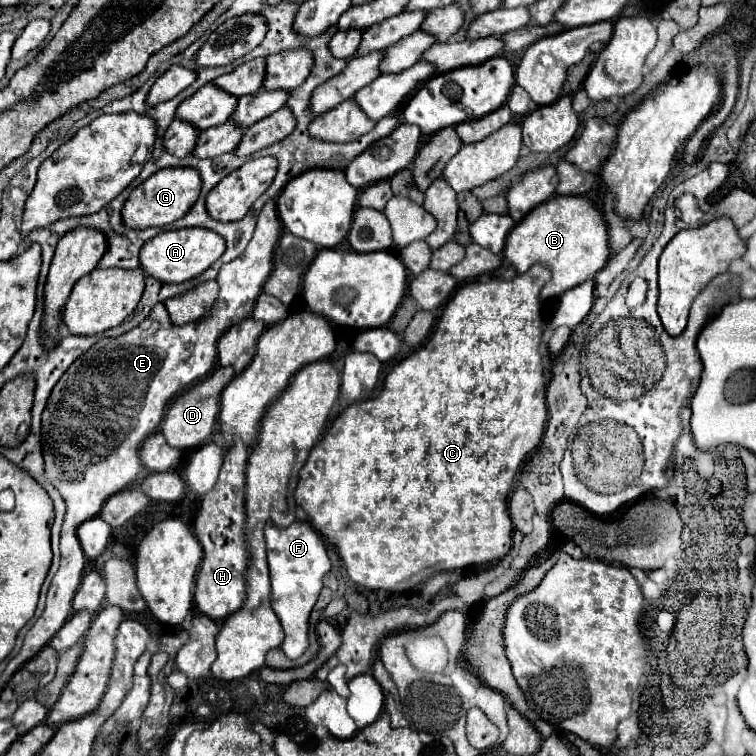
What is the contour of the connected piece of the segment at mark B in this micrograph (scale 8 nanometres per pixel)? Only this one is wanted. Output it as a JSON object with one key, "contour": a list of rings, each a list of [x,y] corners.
{"contour":[[[552,196],[512,228],[504,256],[518,274],[536,262],[546,264],[552,270],[552,278],[542,288],[540,298],[556,298],[574,288],[574,284],[594,278],[608,264],[610,244],[606,244],[606,224],[602,224],[602,216],[598,216],[598,210],[584,196]]]}

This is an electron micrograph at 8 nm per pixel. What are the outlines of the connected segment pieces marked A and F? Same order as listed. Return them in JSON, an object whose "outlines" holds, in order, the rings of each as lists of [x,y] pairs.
{"outlines":[[[[182,228],[160,232],[148,240],[140,250],[140,268],[148,278],[156,278],[162,284],[182,284],[200,276],[224,254],[224,238],[206,228]]],[[[272,520],[266,524],[264,530],[266,536],[266,554],[268,554],[268,568],[270,568],[270,580],[272,580],[272,608],[280,618],[280,624],[284,628],[284,642],[282,642],[282,650],[288,658],[298,658],[306,652],[308,648],[308,618],[310,612],[318,600],[318,594],[322,590],[322,578],[324,574],[330,570],[330,558],[326,554],[322,536],[312,528],[310,522],[302,522],[296,520],[294,524],[286,526],[286,528],[278,528]]]]}

